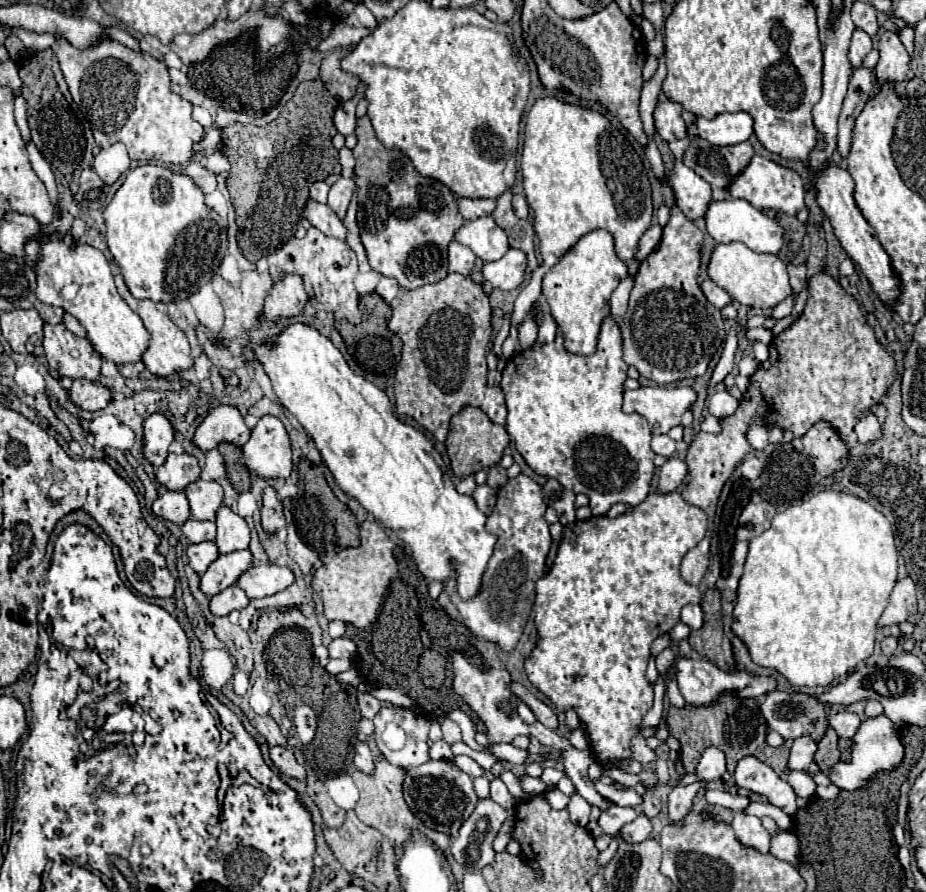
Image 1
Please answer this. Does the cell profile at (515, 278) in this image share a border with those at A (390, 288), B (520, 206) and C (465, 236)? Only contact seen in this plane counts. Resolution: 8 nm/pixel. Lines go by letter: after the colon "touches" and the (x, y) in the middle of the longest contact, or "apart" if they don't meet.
A: apart
B: apart
C: touches (499, 257)

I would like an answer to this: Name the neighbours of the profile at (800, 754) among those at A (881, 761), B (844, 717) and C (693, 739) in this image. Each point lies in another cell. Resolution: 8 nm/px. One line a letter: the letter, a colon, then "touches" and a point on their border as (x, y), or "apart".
A: apart
B: apart
C: touches (786, 761)

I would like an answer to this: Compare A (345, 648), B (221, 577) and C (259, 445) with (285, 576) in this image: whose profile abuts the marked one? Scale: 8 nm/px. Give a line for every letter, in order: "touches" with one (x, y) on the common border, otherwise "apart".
A: apart
B: touches (241, 573)
C: apart

